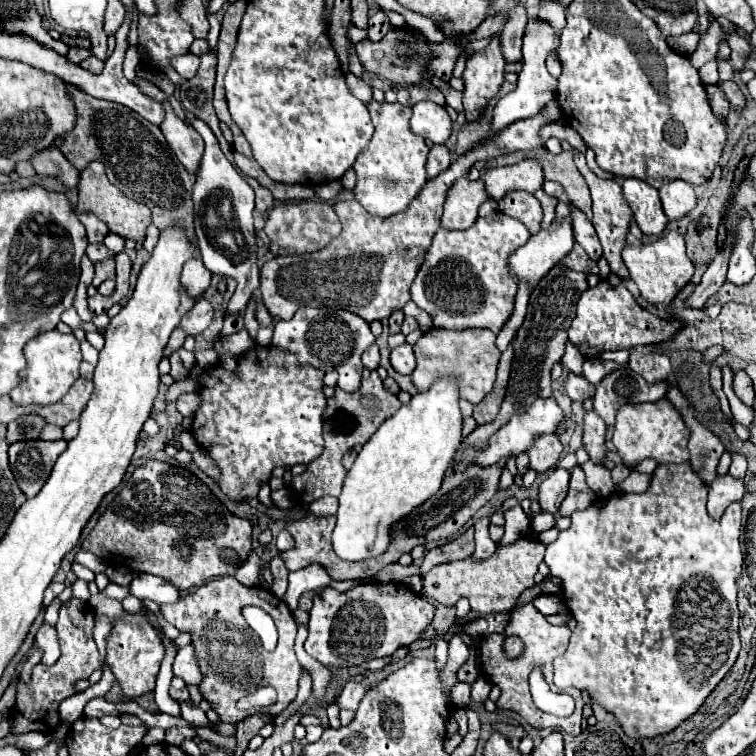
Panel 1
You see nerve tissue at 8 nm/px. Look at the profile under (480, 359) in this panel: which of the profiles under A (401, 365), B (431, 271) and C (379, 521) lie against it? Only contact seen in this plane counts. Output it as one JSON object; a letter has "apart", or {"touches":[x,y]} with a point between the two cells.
{"A":{"touches":[415,359]},"B":{"touches":[466,329]},"C":{"touches":[439,380]}}

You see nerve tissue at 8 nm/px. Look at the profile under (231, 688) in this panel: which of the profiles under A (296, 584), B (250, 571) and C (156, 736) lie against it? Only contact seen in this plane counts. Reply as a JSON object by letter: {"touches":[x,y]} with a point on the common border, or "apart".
{"A":{"touches":[286,604]},"B":{"touches":[243,584]},"C":"apart"}

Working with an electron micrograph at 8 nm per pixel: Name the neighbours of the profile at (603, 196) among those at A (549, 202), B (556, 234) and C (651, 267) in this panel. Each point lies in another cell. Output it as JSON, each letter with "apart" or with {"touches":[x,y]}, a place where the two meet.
{"A":"apart","B":"apart","C":{"touches":[624,261]}}

